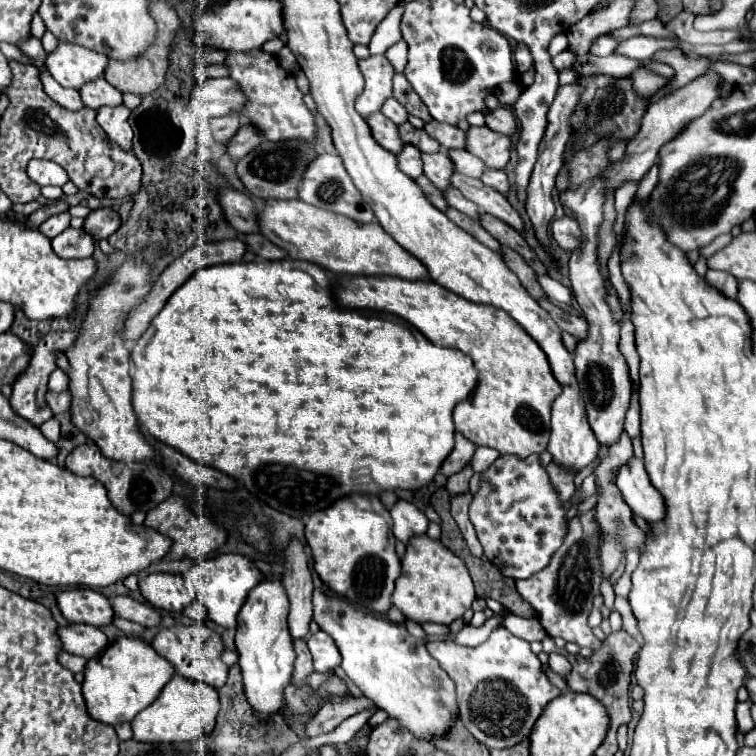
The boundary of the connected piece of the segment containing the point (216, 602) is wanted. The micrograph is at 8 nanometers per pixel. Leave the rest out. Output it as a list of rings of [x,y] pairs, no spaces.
[[[219,554],[215,558],[201,560],[187,574],[195,582],[197,598],[205,606],[209,606],[209,620],[213,620],[217,626],[223,626],[223,628],[237,626],[237,614],[243,606],[243,600],[247,600],[249,590],[263,580],[263,574],[255,566],[255,562],[241,554]]]

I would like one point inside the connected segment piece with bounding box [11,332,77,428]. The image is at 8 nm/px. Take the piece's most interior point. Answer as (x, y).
(27, 400)

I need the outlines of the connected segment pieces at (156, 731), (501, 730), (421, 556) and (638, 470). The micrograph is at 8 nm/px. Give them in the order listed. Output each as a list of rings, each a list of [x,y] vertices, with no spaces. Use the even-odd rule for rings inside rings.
[[[175,674],[161,690],[159,698],[133,718],[133,738],[139,742],[191,742],[215,728],[217,712],[219,696],[213,686],[207,686],[205,682],[189,682],[187,678]]]
[[[503,624],[491,632],[487,642],[475,648],[453,642],[431,642],[427,650],[455,682],[461,722],[475,740],[489,750],[511,748],[527,740],[543,708],[561,694],[561,690],[549,682],[529,644],[507,632]]]
[[[427,534],[415,536],[411,542],[407,542],[407,552],[401,558],[401,566],[403,570],[395,582],[393,604],[409,620],[419,624],[435,622],[451,626],[471,608],[473,600],[477,598],[465,562],[453,554],[453,550],[443,546],[441,540],[431,540]]]
[[[633,456],[631,462],[619,470],[617,484],[625,502],[637,516],[647,522],[659,522],[665,516],[665,502],[661,494],[653,490],[641,458]]]

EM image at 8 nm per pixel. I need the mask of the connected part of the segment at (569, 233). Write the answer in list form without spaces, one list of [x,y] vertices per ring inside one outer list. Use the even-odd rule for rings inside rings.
[[[563,216],[563,218],[555,218],[551,222],[551,234],[555,238],[555,242],[565,248],[565,250],[575,250],[581,242],[581,232],[579,232],[579,224],[577,220]]]

